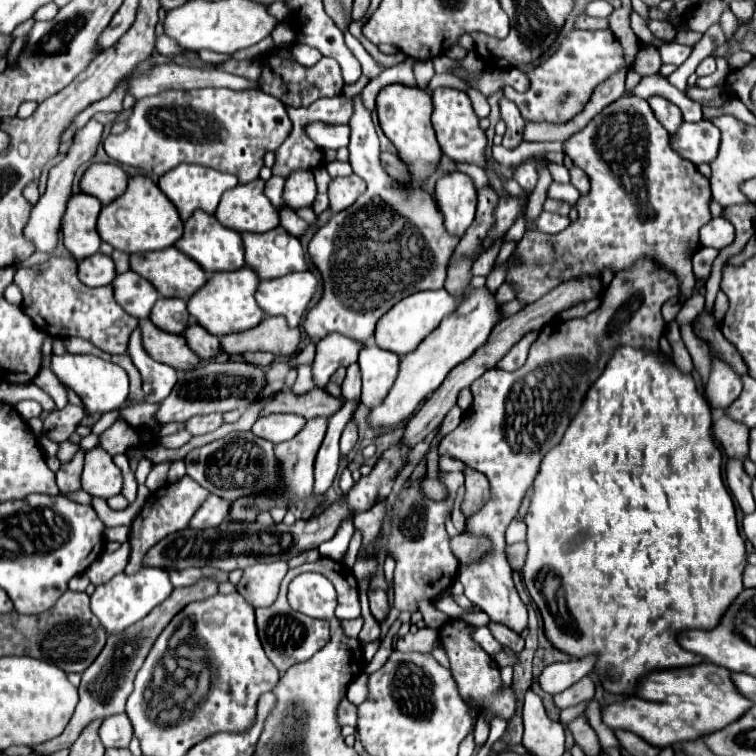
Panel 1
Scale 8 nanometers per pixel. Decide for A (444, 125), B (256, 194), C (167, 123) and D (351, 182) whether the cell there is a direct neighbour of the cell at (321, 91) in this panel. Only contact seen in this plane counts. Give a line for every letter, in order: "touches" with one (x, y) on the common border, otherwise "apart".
A: apart
B: apart
C: touches (273, 95)
D: apart

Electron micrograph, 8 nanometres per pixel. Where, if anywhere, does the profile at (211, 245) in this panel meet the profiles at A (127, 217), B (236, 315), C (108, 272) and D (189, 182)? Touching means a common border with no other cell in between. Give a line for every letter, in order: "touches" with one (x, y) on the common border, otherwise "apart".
A: touches (181, 235)
B: touches (227, 270)
C: apart
D: touches (201, 210)

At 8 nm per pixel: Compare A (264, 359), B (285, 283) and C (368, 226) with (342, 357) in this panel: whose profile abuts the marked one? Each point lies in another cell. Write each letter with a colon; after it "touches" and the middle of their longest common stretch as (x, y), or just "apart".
A: apart
B: apart
C: touches (344, 335)

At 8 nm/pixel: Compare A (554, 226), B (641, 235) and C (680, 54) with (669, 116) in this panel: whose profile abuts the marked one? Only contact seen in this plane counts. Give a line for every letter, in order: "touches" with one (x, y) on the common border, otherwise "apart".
A: apart
B: touches (658, 118)
C: apart

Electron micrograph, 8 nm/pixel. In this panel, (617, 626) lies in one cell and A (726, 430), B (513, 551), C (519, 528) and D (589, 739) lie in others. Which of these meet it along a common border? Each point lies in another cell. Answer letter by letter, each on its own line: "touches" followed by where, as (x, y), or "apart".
A: touches (712, 433)
B: touches (525, 556)
C: touches (525, 515)
D: apart

